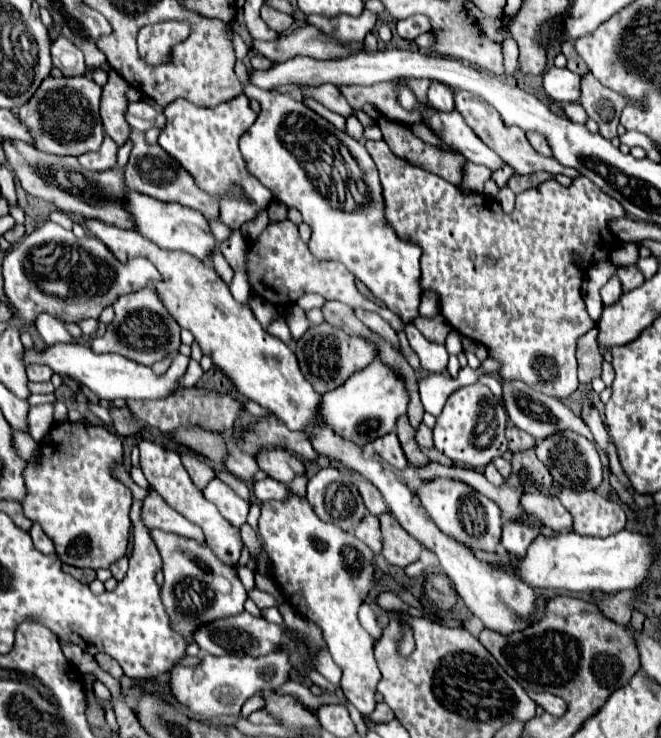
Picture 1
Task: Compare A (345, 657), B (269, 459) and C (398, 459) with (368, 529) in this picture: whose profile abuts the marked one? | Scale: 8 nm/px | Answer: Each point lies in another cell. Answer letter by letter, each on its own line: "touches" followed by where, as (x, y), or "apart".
A: touches (363, 543)
B: apart
C: apart

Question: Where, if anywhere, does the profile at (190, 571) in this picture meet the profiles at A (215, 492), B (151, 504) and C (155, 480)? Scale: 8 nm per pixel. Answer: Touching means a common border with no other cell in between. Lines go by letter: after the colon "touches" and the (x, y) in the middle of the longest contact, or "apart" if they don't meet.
A: apart
B: touches (178, 535)
C: touches (215, 555)

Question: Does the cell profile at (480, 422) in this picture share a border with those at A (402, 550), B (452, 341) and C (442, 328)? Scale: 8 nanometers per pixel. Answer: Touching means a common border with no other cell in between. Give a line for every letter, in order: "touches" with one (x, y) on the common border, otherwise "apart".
A: apart
B: apart
C: apart

